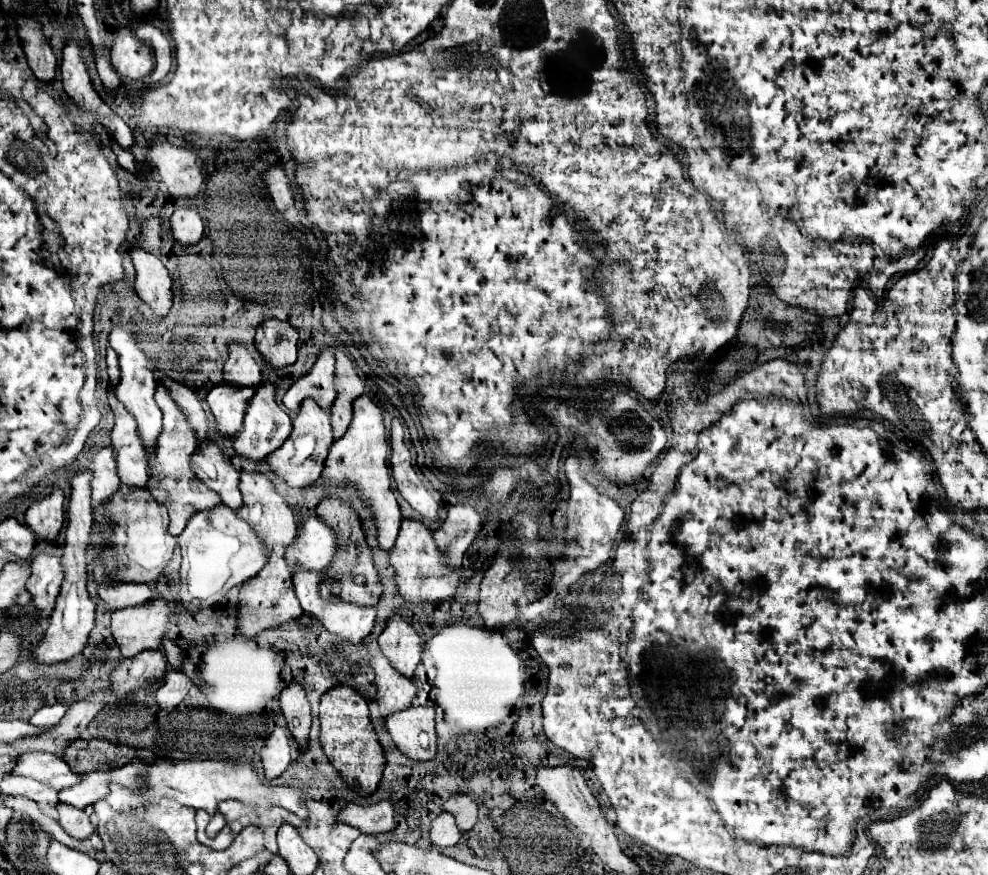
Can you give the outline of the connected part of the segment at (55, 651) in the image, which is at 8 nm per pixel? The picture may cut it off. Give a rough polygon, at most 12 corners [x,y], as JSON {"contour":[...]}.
{"contour":[[72,477],[64,581],[34,659],[82,653],[96,621],[86,589],[90,479]]}

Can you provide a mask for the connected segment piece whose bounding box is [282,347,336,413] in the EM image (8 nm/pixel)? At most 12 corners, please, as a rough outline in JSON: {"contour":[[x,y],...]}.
{"contour":[[322,349],[308,375],[282,397],[296,413],[312,397],[330,409],[334,391],[334,349]]}

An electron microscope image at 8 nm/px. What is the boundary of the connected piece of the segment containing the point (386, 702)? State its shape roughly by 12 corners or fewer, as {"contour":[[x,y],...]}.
{"contour":[[376,641],[368,643],[376,671],[378,719],[412,705],[416,685],[392,669]]}

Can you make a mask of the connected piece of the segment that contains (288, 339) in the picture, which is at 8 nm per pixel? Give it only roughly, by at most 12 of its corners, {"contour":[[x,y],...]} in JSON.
{"contour":[[266,319],[254,345],[270,367],[294,363],[298,331]]}

